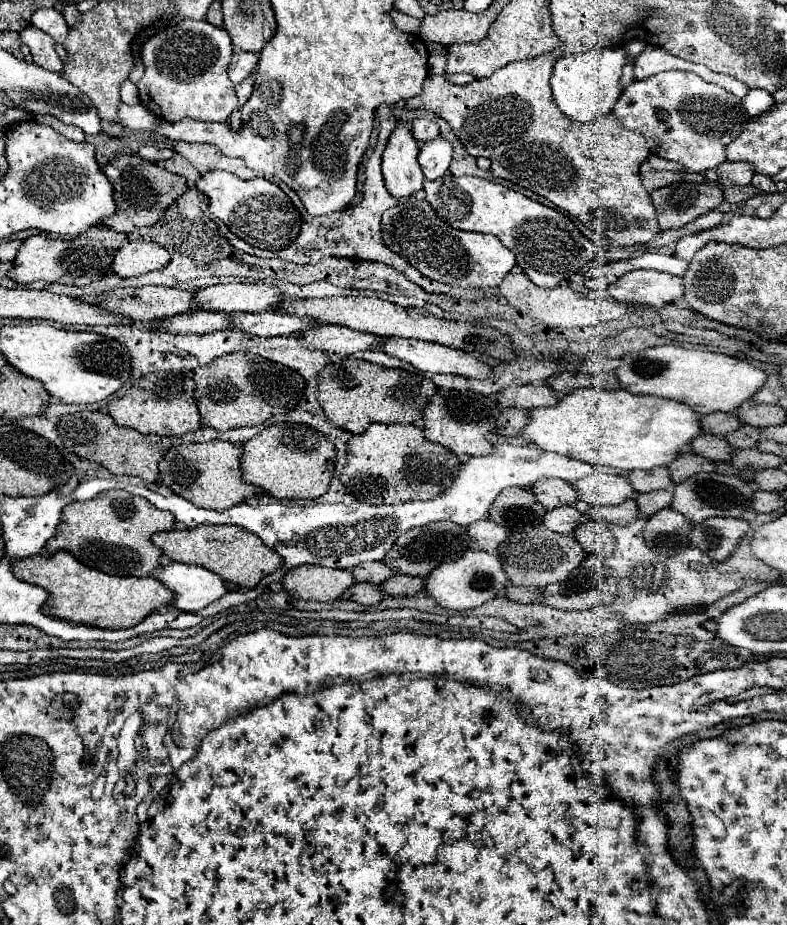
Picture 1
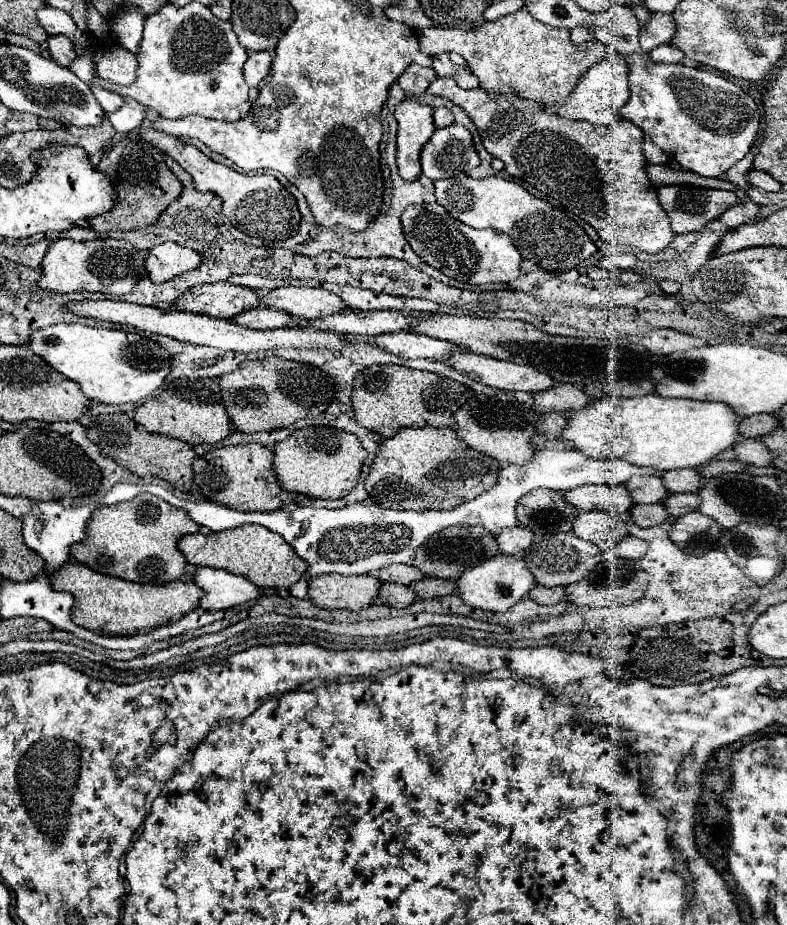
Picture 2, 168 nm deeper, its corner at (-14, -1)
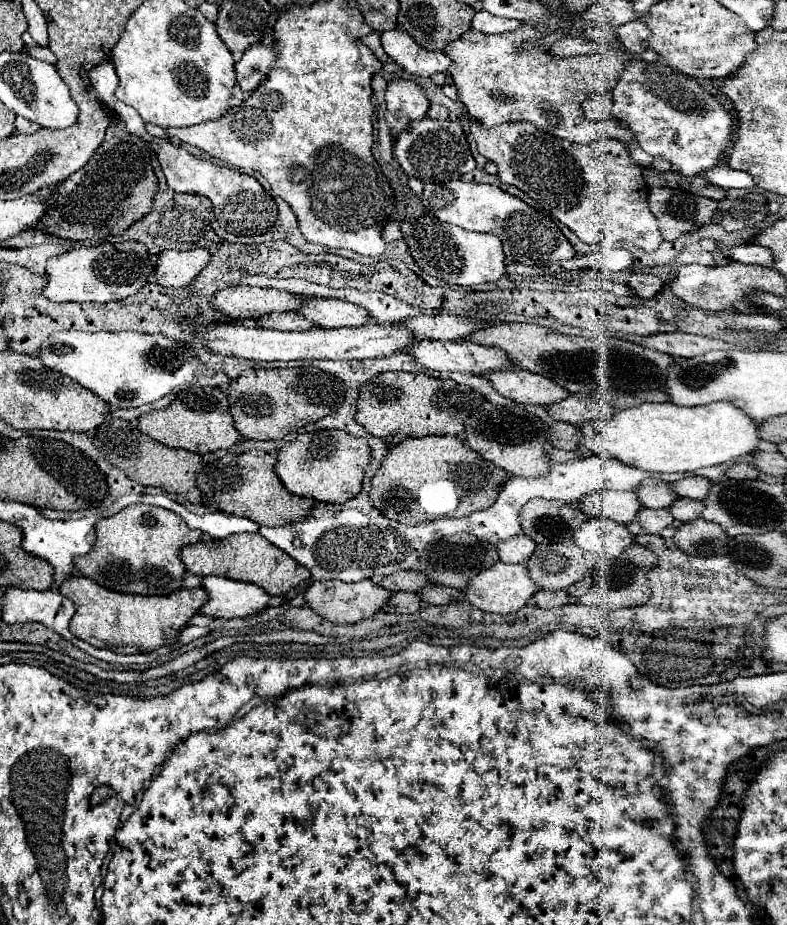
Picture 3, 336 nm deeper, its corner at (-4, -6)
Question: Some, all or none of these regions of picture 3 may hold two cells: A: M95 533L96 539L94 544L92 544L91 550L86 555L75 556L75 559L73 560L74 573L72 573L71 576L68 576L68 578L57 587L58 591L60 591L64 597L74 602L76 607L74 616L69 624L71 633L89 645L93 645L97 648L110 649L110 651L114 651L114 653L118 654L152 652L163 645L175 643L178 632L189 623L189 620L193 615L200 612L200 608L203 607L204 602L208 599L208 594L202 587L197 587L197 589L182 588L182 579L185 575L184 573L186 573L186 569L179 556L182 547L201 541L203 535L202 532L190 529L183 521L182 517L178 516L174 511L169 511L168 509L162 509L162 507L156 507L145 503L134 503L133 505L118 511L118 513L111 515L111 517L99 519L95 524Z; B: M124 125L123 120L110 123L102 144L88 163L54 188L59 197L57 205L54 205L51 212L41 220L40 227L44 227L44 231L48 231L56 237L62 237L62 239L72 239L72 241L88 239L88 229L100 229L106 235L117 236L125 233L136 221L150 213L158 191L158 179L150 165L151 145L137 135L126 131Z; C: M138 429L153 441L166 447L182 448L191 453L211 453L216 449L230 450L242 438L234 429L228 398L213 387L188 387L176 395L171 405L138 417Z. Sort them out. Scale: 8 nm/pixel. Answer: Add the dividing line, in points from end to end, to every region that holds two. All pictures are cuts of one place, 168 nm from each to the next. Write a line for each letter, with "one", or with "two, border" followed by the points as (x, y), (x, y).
A: two, border (74, 573), (86, 576), (112, 590), (126, 593), (167, 594), (181, 588)
B: one
C: one

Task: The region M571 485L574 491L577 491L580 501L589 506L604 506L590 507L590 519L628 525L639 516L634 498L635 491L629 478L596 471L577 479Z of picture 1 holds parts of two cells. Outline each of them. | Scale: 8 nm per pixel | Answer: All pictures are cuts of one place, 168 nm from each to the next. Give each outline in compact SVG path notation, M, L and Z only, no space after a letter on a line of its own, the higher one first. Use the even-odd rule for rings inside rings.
M596 471L572 482L580 501L591 506L618 505L635 496L629 478Z
M635 498L626 499L618 505L603 505L604 507L590 507L588 515L590 519L602 519L606 523L618 523L618 525L628 525L636 521L639 516Z

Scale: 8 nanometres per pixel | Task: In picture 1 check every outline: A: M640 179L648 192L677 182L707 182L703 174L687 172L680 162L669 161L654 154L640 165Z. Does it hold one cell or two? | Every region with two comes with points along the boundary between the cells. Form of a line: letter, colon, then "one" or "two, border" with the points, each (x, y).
A: two, border (647, 160), (654, 169), (683, 169)

